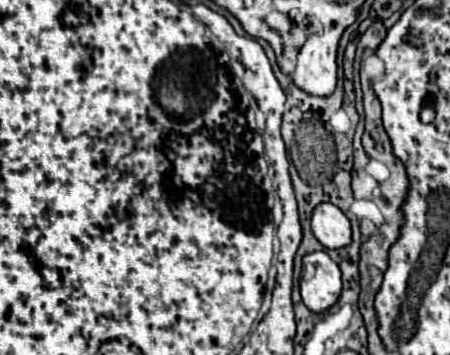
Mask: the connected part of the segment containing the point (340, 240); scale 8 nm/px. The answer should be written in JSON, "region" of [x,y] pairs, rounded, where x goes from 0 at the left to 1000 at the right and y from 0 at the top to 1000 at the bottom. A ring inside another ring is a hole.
{"region":[[[716,569],[693,597],[693,654],[724,699],[760,699],[778,687],[778,625],[756,586]]]}

